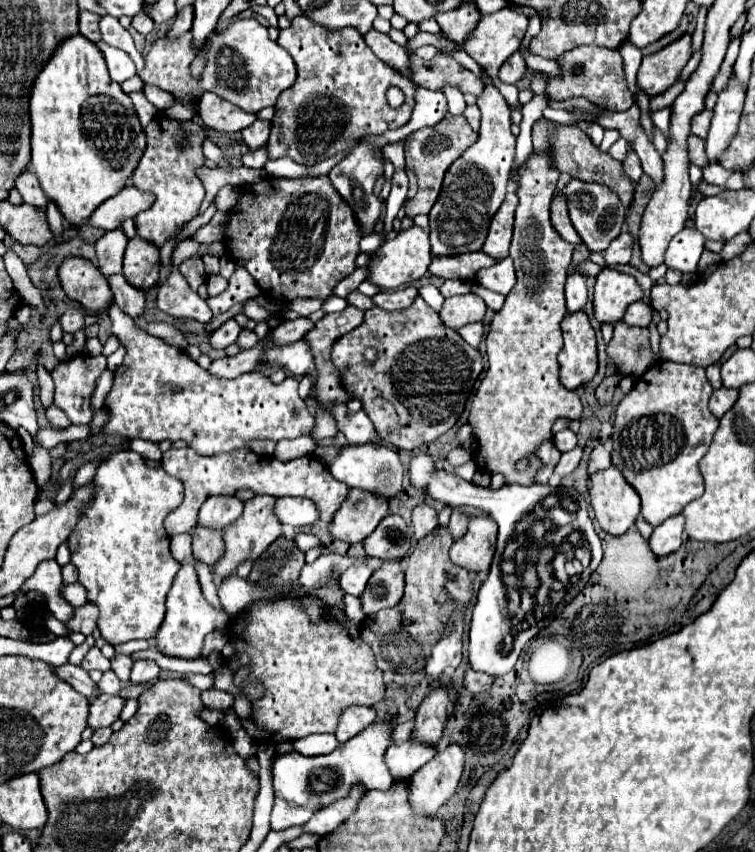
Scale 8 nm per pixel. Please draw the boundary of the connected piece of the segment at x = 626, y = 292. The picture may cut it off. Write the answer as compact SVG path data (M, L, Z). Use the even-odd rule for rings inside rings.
M604 267L594 289L594 315L600 323L618 323L626 307L642 297L636 279L618 269Z

